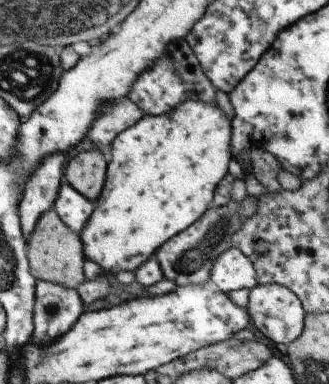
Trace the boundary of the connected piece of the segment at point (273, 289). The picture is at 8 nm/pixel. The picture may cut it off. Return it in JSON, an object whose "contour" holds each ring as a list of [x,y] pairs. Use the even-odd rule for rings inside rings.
{"contour":[[[270,283],[267,285],[256,285],[249,291],[248,304],[245,306],[245,309],[248,311],[250,321],[252,321],[252,330],[257,335],[262,335],[274,343],[281,343],[285,346],[290,341],[298,338],[300,331],[302,331],[305,312],[292,291],[289,291],[282,285]]]}

